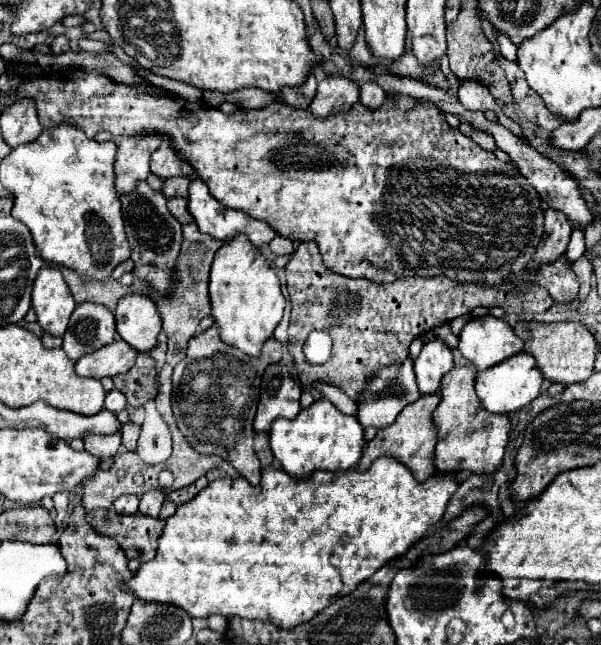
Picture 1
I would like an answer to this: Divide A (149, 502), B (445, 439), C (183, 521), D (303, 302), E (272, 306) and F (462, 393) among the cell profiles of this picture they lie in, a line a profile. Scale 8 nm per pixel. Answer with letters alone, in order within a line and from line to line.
A
B F
C
D
E

